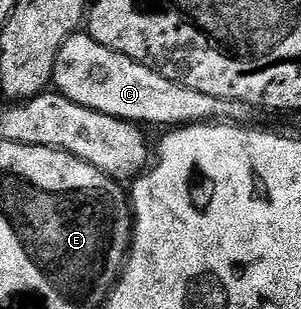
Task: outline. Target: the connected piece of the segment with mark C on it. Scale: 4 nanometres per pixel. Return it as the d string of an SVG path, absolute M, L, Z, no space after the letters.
M77 33L69 35L64 44L58 49L58 57L56 58L56 64L54 65L54 73L52 74L52 83L55 90L59 94L64 95L70 101L74 101L78 105L82 105L86 109L94 109L98 113L106 113L110 117L118 117L124 119L127 123L134 123L137 125L145 125L149 123L152 127L160 127L159 129L171 129L177 125L187 125L197 121L231 121L241 125L248 125L253 122L252 119L255 115L258 115L257 108L253 107L251 103L246 101L238 101L237 99L223 99L222 97L210 97L206 93L198 93L198 89L186 89L186 85L178 85L174 81L170 81L166 77L162 77L162 73L154 73L154 69L146 69L146 65L142 65L138 61L134 61L130 57L126 57L122 53L118 53L114 49L106 49L106 45L98 45L98 41L94 41L87 33Z

